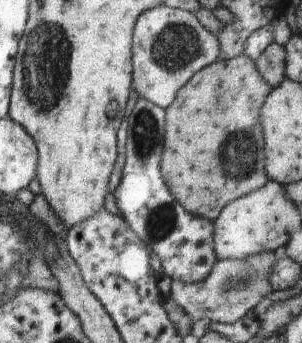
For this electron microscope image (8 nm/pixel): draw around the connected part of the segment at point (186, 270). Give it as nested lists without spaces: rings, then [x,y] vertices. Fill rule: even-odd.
[[[139,98],[128,116],[126,162],[116,188],[116,206],[140,240],[152,248],[162,263],[162,270],[173,281],[202,282],[216,264],[212,246],[212,222],[188,213],[164,184],[160,174],[160,154],[164,148],[164,110],[146,98]]]

